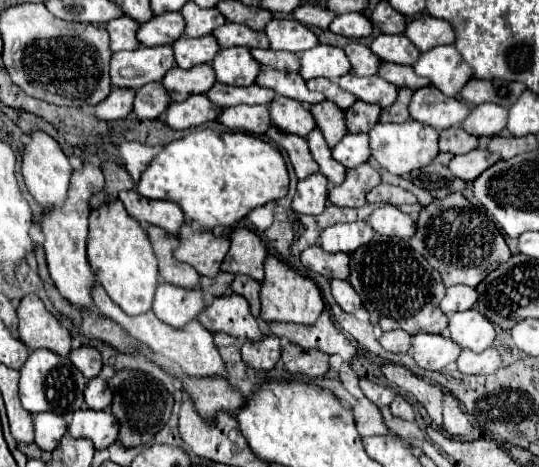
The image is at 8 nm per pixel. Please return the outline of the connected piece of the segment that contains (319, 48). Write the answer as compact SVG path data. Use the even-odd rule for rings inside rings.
M317 44L317 46L309 48L307 52L301 52L299 60L301 60L301 76L305 80L323 76L323 78L329 78L335 82L339 76L343 76L351 70L351 64L349 64L345 52L335 46Z

